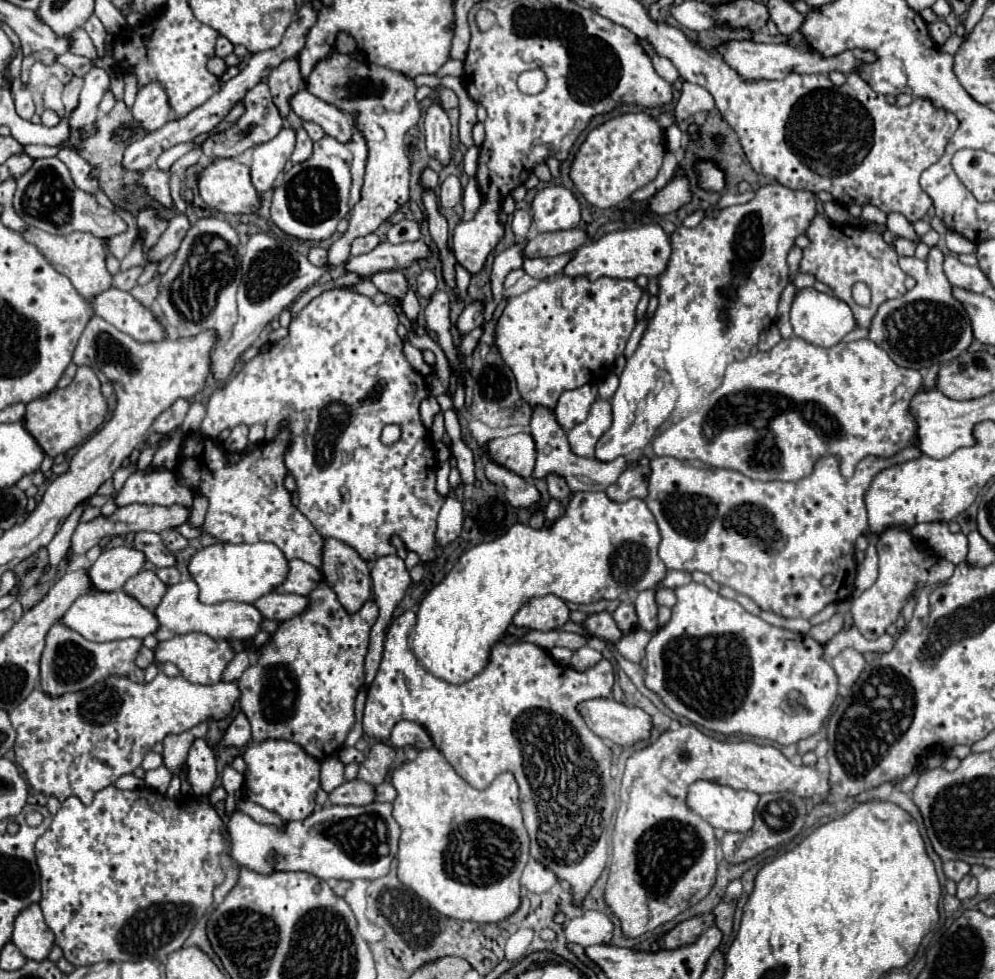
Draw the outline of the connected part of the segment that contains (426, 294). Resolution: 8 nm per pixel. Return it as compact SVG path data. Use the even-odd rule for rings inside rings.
M423 271L419 277L417 277L417 295L423 297L423 299L429 299L437 289L437 279L435 279L435 273L433 271Z

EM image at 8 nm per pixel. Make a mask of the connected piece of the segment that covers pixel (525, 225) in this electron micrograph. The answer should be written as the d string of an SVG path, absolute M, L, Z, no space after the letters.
M519 209L519 211L513 213L513 223L511 223L511 227L513 227L513 233L515 233L517 237L525 237L527 231L529 231L529 225L531 225L531 215L529 215L529 211Z

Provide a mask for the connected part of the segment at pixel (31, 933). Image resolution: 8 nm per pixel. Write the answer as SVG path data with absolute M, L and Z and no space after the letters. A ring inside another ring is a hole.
M37 903L25 907L15 917L11 941L27 959L43 961L49 955L49 949L53 947L53 931L45 925Z

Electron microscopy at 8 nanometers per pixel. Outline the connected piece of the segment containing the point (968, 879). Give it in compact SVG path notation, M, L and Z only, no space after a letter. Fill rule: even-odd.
M969 873L957 883L957 897L969 899L969 897L975 897L975 895L977 895L977 877Z

